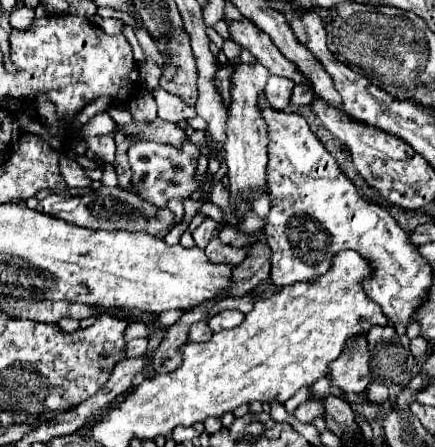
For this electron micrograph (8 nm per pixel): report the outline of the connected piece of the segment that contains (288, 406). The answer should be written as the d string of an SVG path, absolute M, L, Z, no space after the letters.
M309 386L309 388L301 388L301 390L299 390L295 396L285 402L284 407L290 415L294 414L295 409L300 404L308 400L307 396L309 395L309 390L311 390L311 386Z

